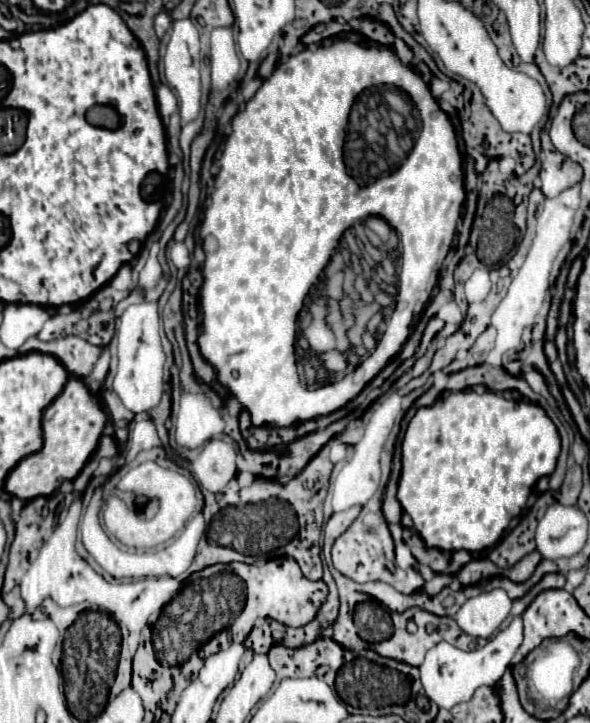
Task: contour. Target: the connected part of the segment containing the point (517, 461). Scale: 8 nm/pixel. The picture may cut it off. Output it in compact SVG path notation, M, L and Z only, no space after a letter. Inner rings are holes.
M453 392L433 406L419 408L409 422L401 448L403 470L397 498L427 548L481 552L501 540L509 522L527 504L535 482L555 470L559 450L559 432L541 406L531 402L515 404L495 392Z

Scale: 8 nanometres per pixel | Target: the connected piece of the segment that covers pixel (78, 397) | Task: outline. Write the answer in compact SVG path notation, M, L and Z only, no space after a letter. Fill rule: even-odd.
M69 378L63 392L43 412L43 448L23 458L23 462L19 462L11 470L11 474L5 480L7 494L21 498L25 502L39 496L47 498L55 490L59 490L61 482L73 480L97 448L105 422L107 416L99 406L95 394L91 394L79 378Z

